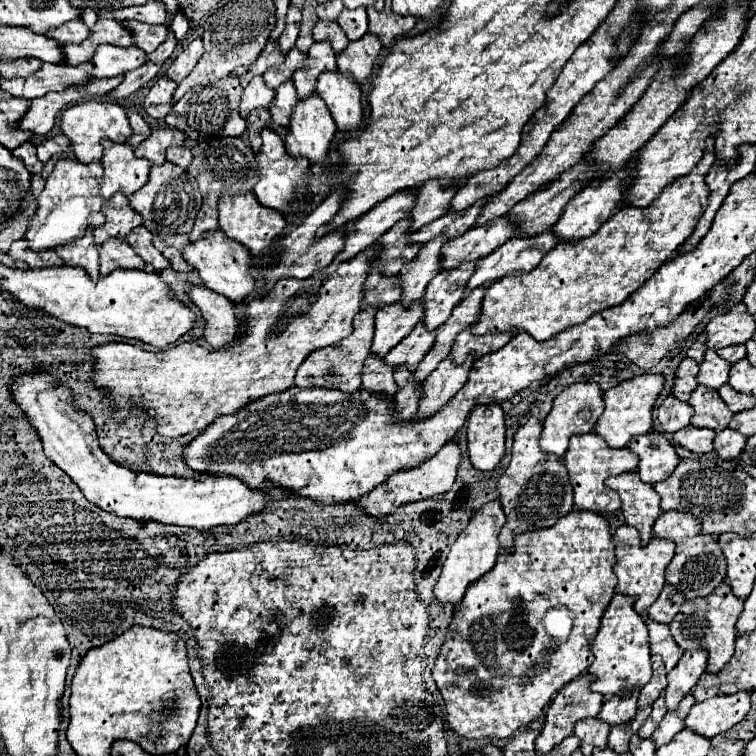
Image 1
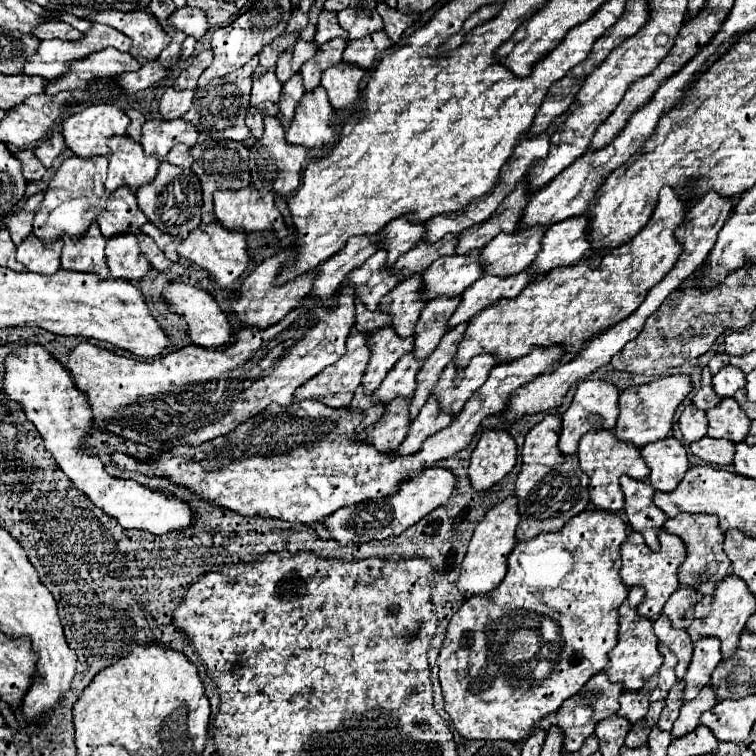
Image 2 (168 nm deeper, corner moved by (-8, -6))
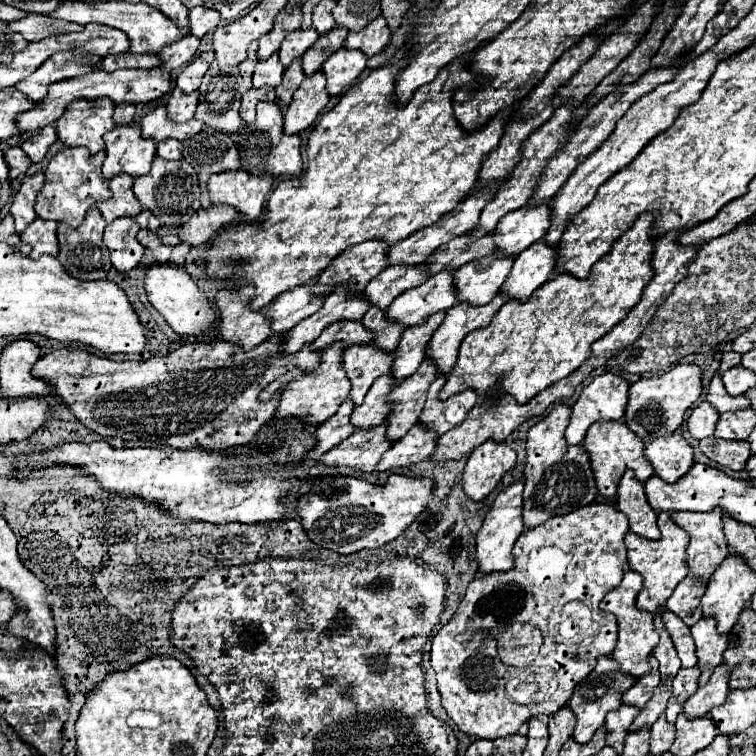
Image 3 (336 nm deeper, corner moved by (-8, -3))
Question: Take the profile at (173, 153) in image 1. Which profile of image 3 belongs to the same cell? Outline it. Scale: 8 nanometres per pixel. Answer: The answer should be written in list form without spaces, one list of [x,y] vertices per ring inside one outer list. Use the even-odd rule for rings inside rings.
[[[167,140],[157,144],[157,156],[165,160],[181,160],[183,158],[183,144],[179,140]]]

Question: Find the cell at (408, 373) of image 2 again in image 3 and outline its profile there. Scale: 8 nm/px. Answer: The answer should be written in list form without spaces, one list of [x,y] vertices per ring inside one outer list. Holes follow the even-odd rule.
[[[385,374],[383,378],[377,378],[371,386],[371,390],[367,392],[367,398],[363,400],[361,406],[355,406],[353,414],[351,414],[351,424],[357,430],[369,430],[379,426],[385,416],[389,414],[391,404],[387,402],[387,394],[397,386],[397,382]]]

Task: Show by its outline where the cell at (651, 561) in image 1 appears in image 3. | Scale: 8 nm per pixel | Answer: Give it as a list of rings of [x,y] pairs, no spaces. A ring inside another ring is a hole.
[[[663,512],[657,514],[657,524],[661,530],[659,540],[647,540],[633,532],[629,532],[625,536],[629,568],[643,576],[643,590],[637,594],[637,608],[653,612],[653,614],[667,602],[671,590],[675,590],[675,586],[689,574],[687,560],[685,560],[685,548],[689,542],[687,532],[683,528],[675,526],[675,522],[671,522],[669,514],[663,514]]]

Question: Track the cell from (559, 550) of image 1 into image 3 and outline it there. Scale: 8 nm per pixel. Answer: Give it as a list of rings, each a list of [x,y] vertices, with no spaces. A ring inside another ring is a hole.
[[[591,504],[573,510],[559,518],[549,518],[547,522],[527,528],[515,542],[513,556],[515,566],[503,574],[485,574],[467,586],[465,598],[461,600],[453,618],[433,636],[431,666],[437,674],[437,688],[441,692],[443,708],[457,728],[465,734],[477,738],[503,738],[515,734],[521,724],[525,724],[535,714],[551,716],[561,706],[565,706],[573,694],[573,688],[595,668],[597,658],[611,654],[617,644],[617,620],[613,614],[599,608],[603,596],[619,586],[623,568],[627,566],[627,550],[623,544],[629,532],[629,520],[611,504]],[[513,622],[529,622],[537,626],[543,634],[543,646],[537,660],[529,668],[513,668],[499,660],[497,656],[497,636],[505,626]]]

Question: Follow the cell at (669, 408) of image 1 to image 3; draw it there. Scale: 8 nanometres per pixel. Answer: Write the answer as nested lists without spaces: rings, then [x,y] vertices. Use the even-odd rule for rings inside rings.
[[[701,402],[701,404],[691,412],[691,416],[689,416],[689,420],[687,420],[687,426],[689,426],[691,436],[697,438],[697,440],[707,438],[707,436],[713,436],[719,416],[721,416],[721,414],[719,414],[709,402]]]

